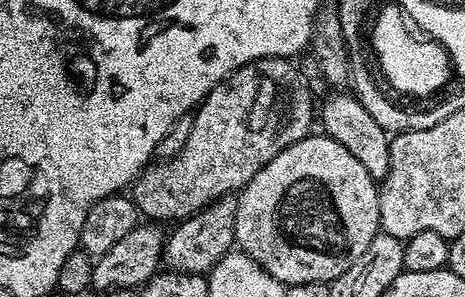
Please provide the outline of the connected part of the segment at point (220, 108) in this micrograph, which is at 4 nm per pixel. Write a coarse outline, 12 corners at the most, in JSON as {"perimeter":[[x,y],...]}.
{"perimeter":[[284,57],[202,100],[180,153],[139,172],[143,218],[237,194],[311,136],[316,97]]}

